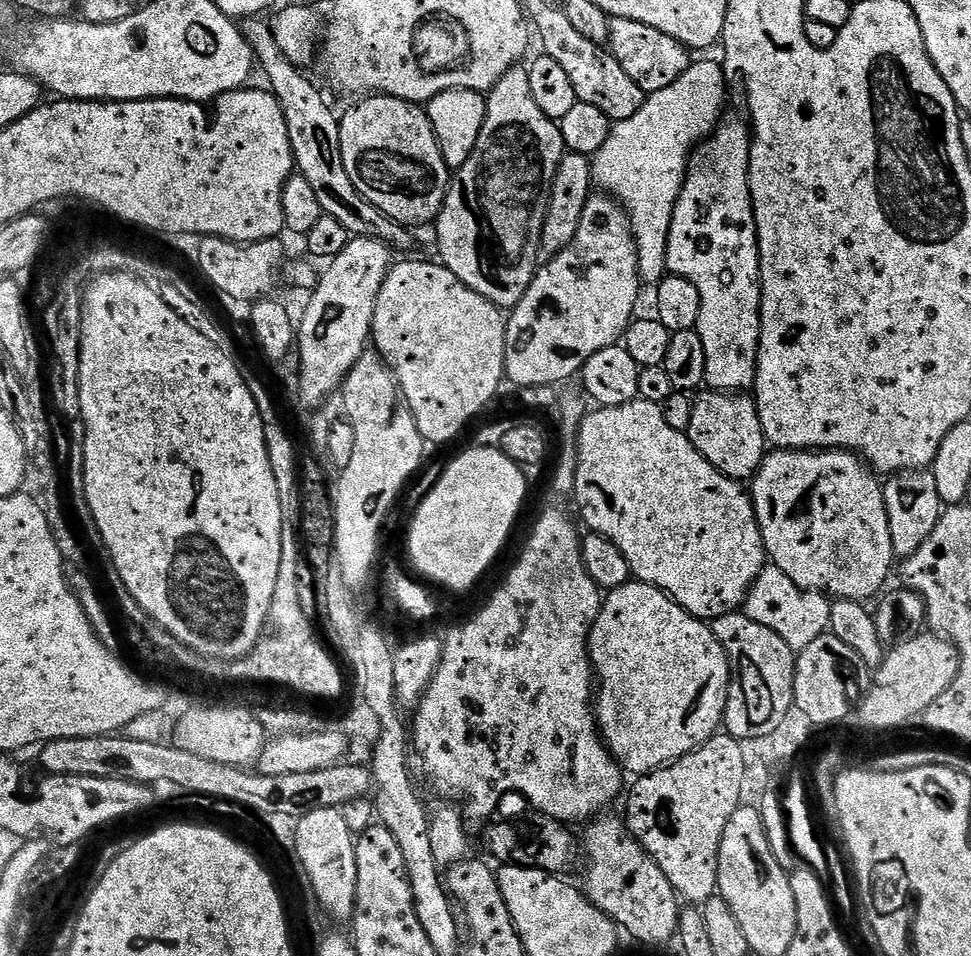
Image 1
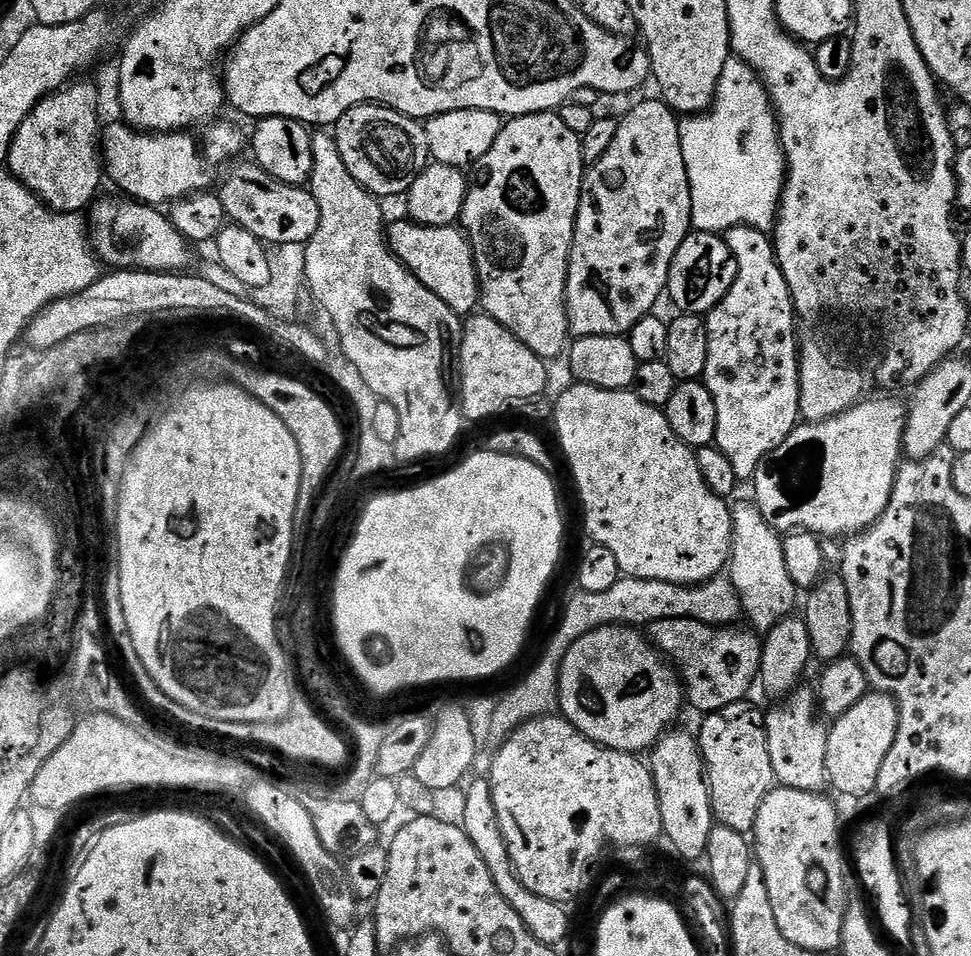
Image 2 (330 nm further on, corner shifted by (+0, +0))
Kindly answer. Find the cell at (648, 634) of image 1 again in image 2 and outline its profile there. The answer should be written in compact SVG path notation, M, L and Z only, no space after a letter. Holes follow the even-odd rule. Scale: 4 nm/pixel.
M609 626L599 628L574 642L560 667L560 703L559 715L574 725L577 730L602 748L615 752L644 754L652 745L673 727L676 715L680 712L680 703L686 697L682 691L677 673L662 659L659 652L639 631L628 626Z

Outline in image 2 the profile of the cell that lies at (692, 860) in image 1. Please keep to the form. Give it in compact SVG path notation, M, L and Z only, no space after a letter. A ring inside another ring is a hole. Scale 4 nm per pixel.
M748 702L731 704L722 710L703 717L704 725L698 731L700 757L704 760L704 775L708 777L708 794L712 799L712 815L721 825L748 834L756 827L758 810L766 794L774 787L775 774L771 769L770 754L767 750L767 734L764 729L765 713L751 708Z

